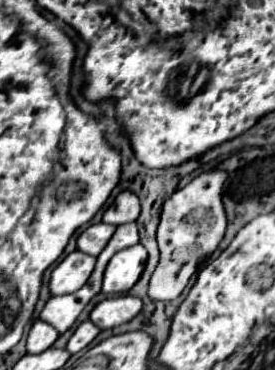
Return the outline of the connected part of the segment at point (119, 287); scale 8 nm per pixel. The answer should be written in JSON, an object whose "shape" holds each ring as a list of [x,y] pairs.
{"shape":[[[135,244],[127,250],[117,252],[103,276],[103,292],[105,294],[121,294],[133,288],[133,284],[141,278],[147,262],[147,250],[141,244]]]}

